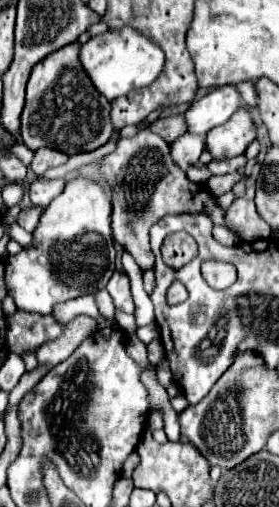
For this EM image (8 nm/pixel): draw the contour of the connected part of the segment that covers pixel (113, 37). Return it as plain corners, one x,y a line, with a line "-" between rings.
123,27
119,31
105,31
103,35
91,37
81,47
79,59
85,71
91,75
91,81
95,81
97,91
113,101
121,95
127,95
129,91
149,87
163,71
165,53
153,39
149,39
139,29

